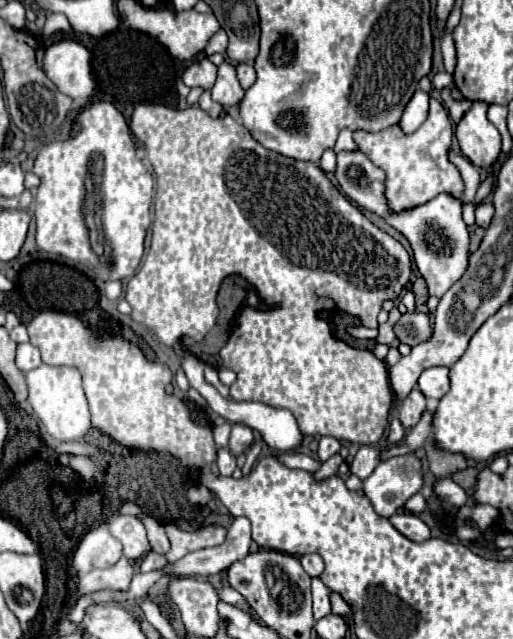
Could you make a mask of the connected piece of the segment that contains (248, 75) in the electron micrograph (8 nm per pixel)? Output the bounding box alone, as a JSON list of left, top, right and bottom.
[237,63,255,89]

